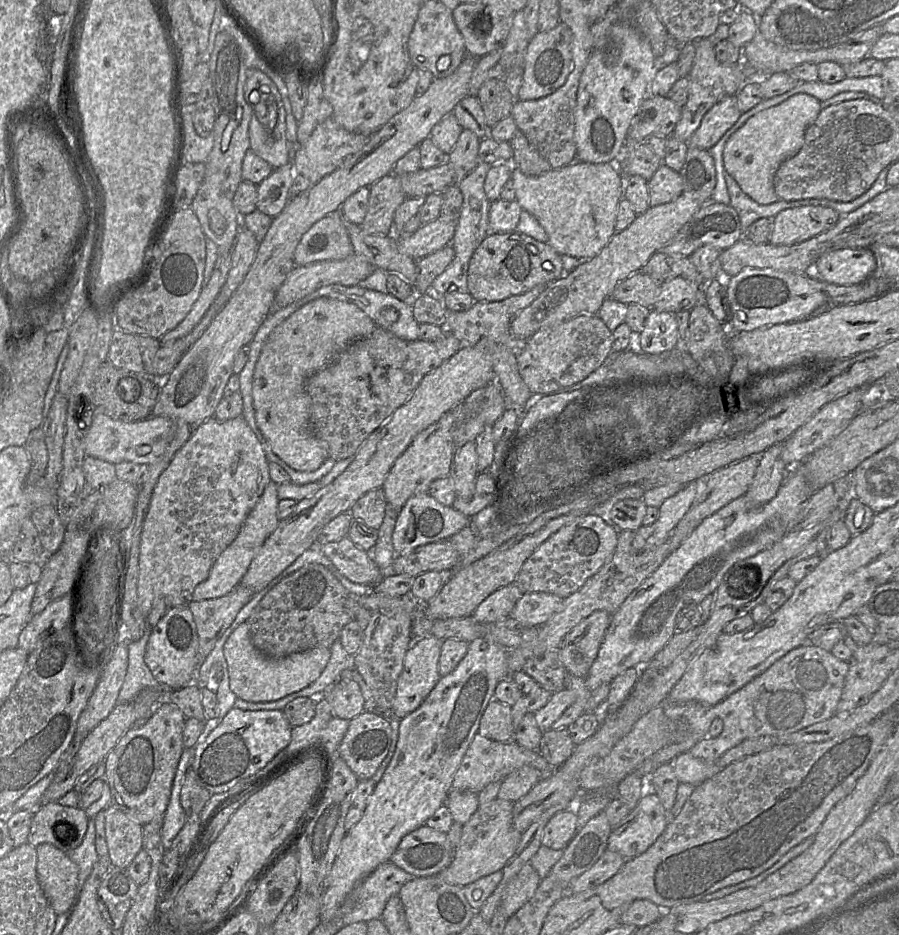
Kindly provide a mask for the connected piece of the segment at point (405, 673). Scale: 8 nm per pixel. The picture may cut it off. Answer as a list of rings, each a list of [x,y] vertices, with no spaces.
[[[433,636],[415,639],[407,650],[391,707],[391,716],[402,719],[417,709],[440,679],[438,662],[442,640]]]

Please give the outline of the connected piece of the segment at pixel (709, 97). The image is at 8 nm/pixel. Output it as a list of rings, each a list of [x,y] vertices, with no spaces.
[[[701,38],[695,40],[694,44],[694,63],[687,76],[690,81],[690,93],[687,103],[682,107],[681,120],[672,135],[684,141],[689,141],[700,127],[703,117],[717,102],[727,96],[737,95],[742,86],[749,80],[749,70],[742,62],[724,65],[716,59],[713,38]]]

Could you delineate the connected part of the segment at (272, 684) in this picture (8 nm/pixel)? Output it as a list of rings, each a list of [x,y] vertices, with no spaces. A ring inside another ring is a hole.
[[[246,622],[240,624],[229,636],[223,647],[229,674],[229,687],[237,698],[248,702],[271,702],[298,692],[314,682],[325,668],[330,648],[325,646],[272,659],[259,652],[253,645]]]

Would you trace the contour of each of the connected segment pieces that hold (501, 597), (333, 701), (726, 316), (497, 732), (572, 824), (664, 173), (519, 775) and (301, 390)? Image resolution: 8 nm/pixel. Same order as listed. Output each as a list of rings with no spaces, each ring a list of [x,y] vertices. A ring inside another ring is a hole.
[[[514,583],[503,586],[487,596],[473,611],[470,617],[479,623],[492,623],[504,620],[522,595]]]
[[[338,679],[323,696],[335,717],[350,721],[364,712],[363,695],[351,679]]]
[[[722,269],[719,275],[707,282],[703,289],[703,302],[712,312],[717,321],[728,329],[731,320],[731,310],[726,295],[730,275]]]
[[[489,701],[481,715],[477,734],[499,743],[510,741],[512,724],[509,717],[509,707]]]
[[[571,809],[554,814],[545,825],[541,845],[553,850],[564,850],[574,837],[577,828],[577,816]]]
[[[665,164],[650,178],[648,188],[651,207],[671,202],[685,191],[681,174]]]
[[[521,766],[501,781],[496,798],[515,803],[526,795],[540,778],[541,773],[535,767]]]
[[[320,298],[312,301],[305,306],[301,307],[295,311],[288,319],[286,319],[282,324],[276,327],[271,334],[268,336],[266,342],[263,344],[257,362],[255,364],[253,377],[252,377],[252,403],[255,414],[255,421],[258,430],[262,434],[263,438],[269,445],[273,455],[281,460],[286,466],[297,471],[297,472],[313,472],[317,470],[323,462],[328,458],[326,448],[324,444],[317,439],[310,431],[310,400],[306,393],[307,381],[320,370],[328,367],[334,362],[337,356],[342,353],[346,348],[348,348],[352,343],[361,340],[374,332],[376,329],[381,329],[376,327],[373,322],[356,306],[348,305],[337,300],[331,300],[327,298]]]

